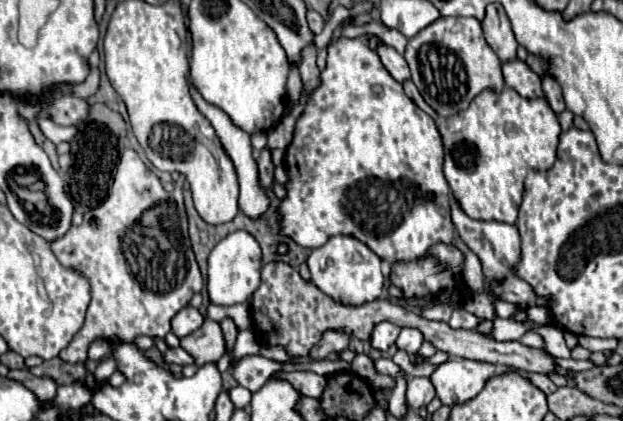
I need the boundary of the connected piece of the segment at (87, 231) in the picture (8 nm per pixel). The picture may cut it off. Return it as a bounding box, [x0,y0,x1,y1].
[50,150,204,364]

